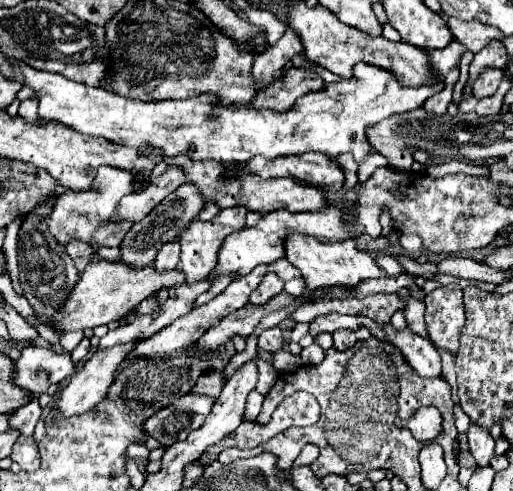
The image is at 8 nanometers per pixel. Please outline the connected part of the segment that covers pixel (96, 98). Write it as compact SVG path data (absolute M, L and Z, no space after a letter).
M454 40L450 42L450 46L430 52L432 66L440 74L438 84L402 88L388 70L360 62L358 66L354 66L354 76L350 80L328 84L322 92L304 94L288 112L256 110L250 104L242 104L238 108L226 106L218 100L218 94L200 94L188 100L162 102L128 100L104 88L78 84L64 78L62 74L34 70L24 64L20 66L26 86L38 92L38 112L42 118L56 120L86 136L102 136L110 142L132 146L142 154L162 150L164 156L186 154L196 160L208 158L224 164L246 164L258 154L266 158L278 158L304 152L322 152L334 160L336 154L350 152L354 154L356 162L362 162L372 150L366 142L366 126L374 126L394 114L420 108L426 98L444 88L444 76L450 72L450 68L458 66L460 54L464 50L466 48Z

